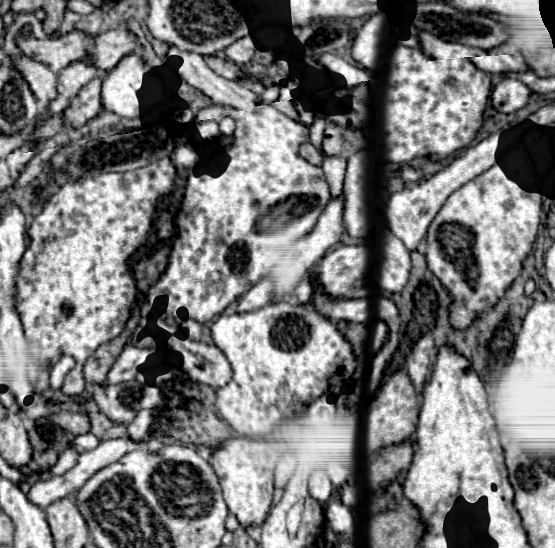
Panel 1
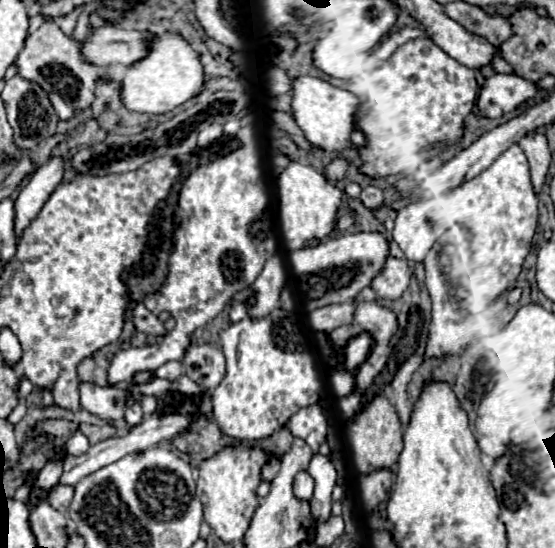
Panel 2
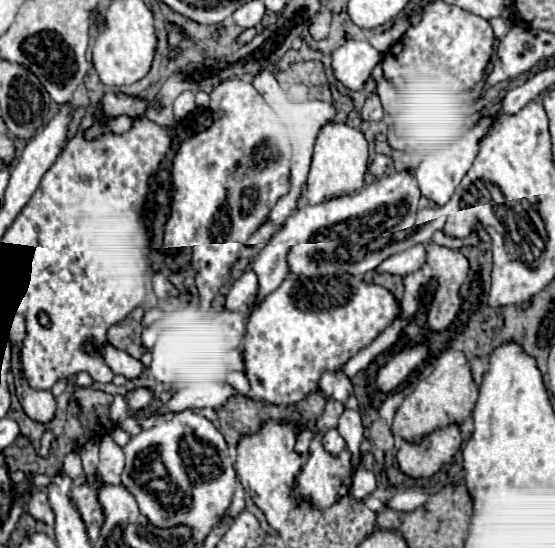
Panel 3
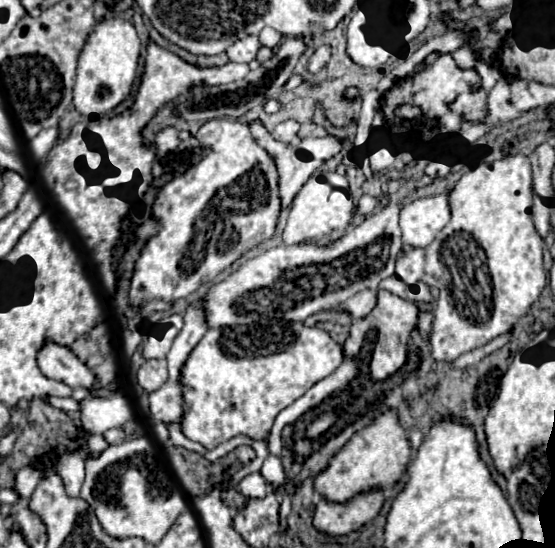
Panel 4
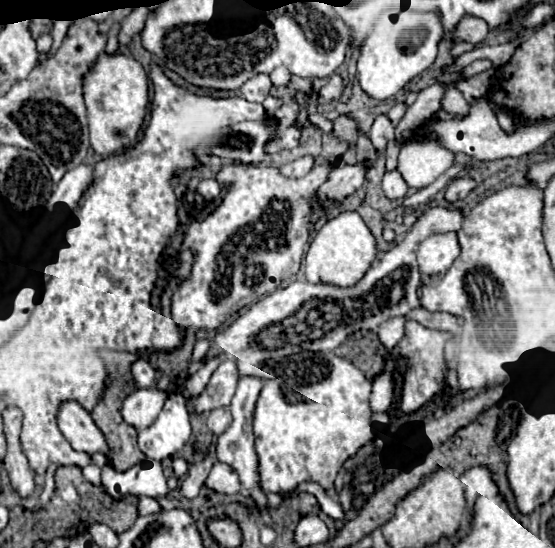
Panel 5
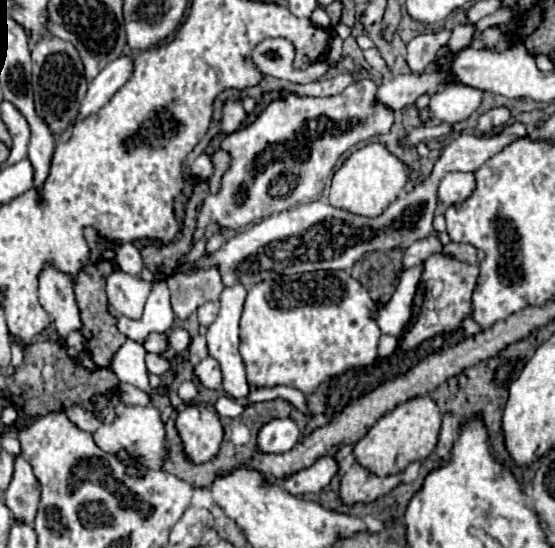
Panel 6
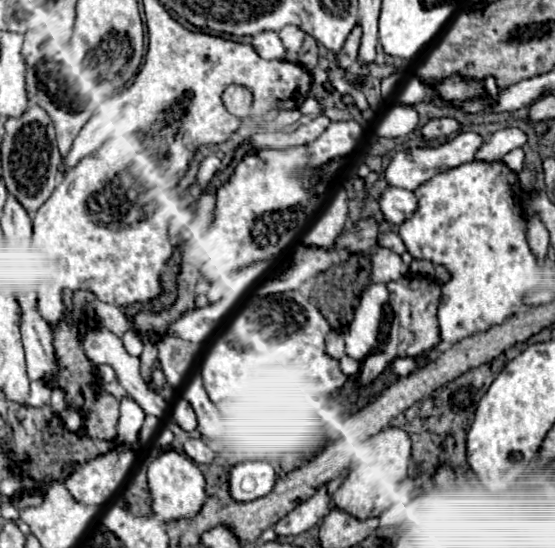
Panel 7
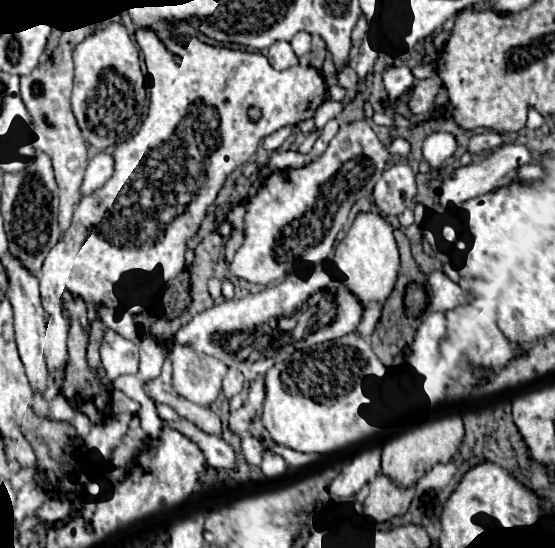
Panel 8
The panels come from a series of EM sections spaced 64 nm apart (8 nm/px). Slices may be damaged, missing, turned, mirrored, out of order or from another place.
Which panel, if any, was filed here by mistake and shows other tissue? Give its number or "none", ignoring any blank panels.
none

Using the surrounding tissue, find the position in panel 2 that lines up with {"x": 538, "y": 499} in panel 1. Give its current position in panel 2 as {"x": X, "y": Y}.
{"x": 522, "y": 513}

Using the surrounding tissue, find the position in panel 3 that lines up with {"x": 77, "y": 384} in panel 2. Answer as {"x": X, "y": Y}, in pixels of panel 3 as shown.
{"x": 110, "y": 354}

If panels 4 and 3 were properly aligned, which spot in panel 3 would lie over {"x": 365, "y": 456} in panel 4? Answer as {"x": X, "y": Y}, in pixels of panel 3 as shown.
{"x": 436, "y": 404}

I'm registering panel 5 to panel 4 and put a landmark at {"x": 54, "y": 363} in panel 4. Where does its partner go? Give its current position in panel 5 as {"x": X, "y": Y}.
{"x": 79, "y": 433}

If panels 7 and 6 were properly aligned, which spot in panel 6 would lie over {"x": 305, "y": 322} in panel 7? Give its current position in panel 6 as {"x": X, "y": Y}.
{"x": 347, "y": 296}

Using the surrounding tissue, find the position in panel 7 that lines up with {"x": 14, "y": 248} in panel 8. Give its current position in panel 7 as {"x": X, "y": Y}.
{"x": 10, "y": 199}

